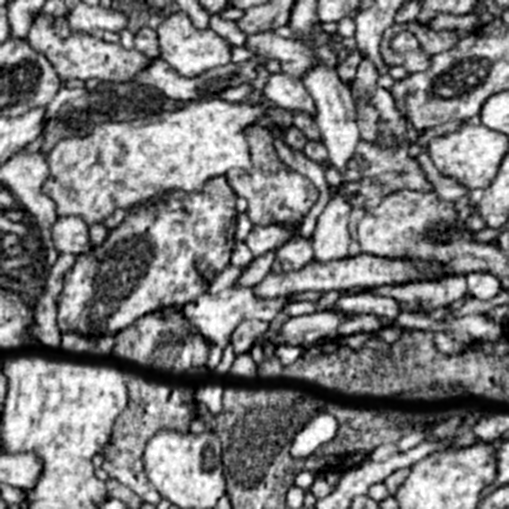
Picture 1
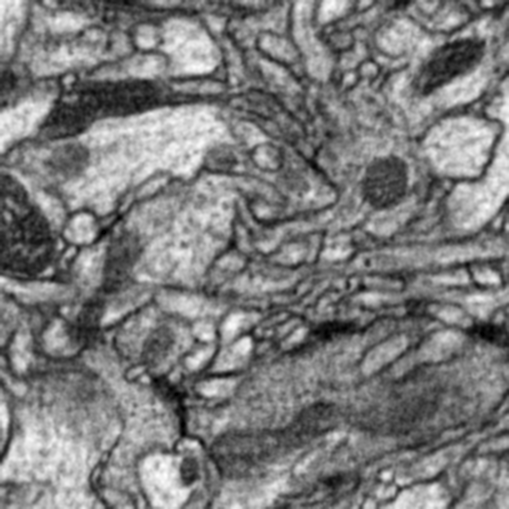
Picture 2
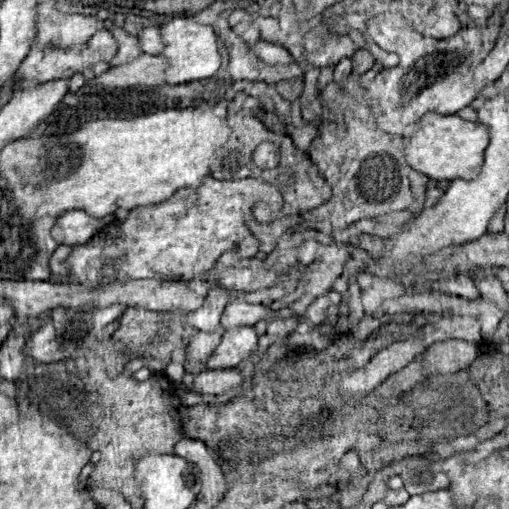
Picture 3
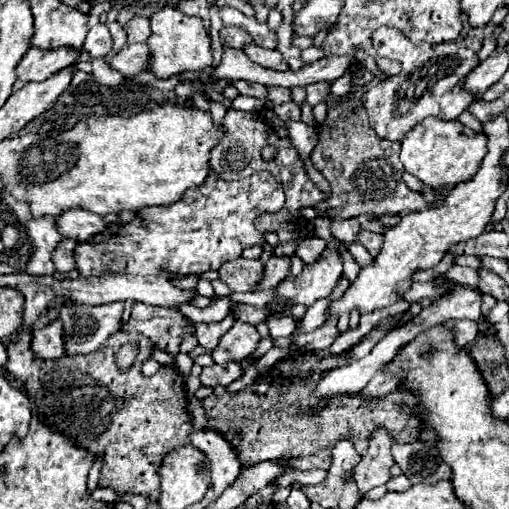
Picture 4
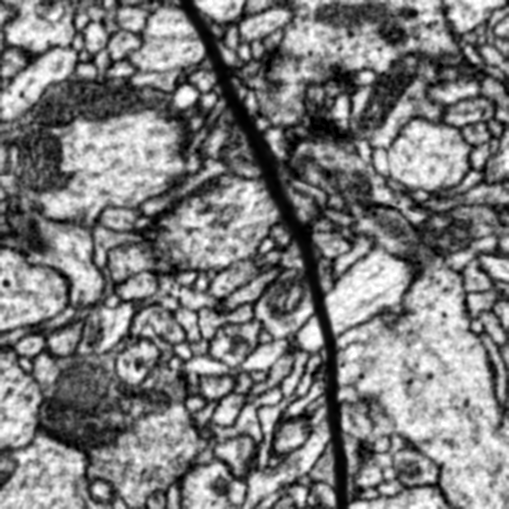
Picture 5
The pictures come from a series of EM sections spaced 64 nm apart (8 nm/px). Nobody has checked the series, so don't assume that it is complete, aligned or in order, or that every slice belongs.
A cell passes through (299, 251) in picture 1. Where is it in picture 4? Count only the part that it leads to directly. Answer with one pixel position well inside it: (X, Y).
(277, 268)

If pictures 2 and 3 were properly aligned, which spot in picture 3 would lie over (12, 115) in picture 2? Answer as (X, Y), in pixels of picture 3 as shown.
(13, 114)

